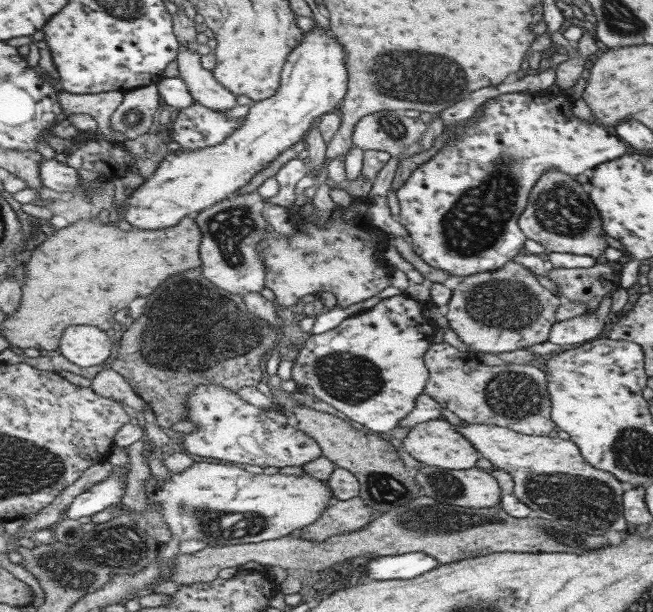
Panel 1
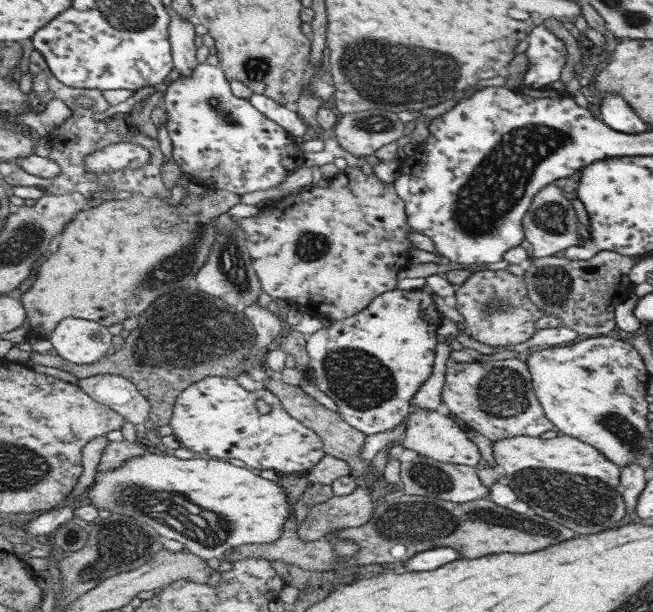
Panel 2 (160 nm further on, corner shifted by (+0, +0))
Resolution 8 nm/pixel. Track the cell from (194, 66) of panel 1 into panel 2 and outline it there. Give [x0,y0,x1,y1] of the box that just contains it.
[167,6,199,77]

